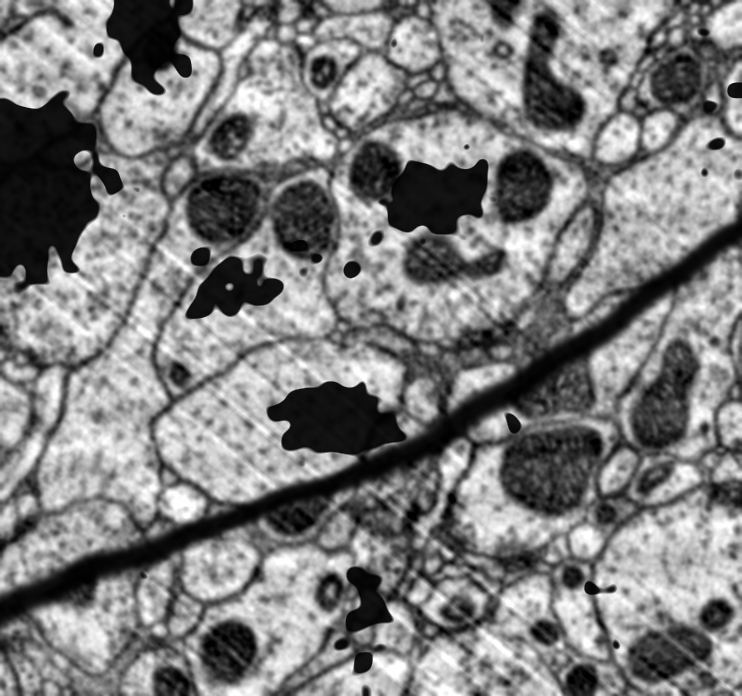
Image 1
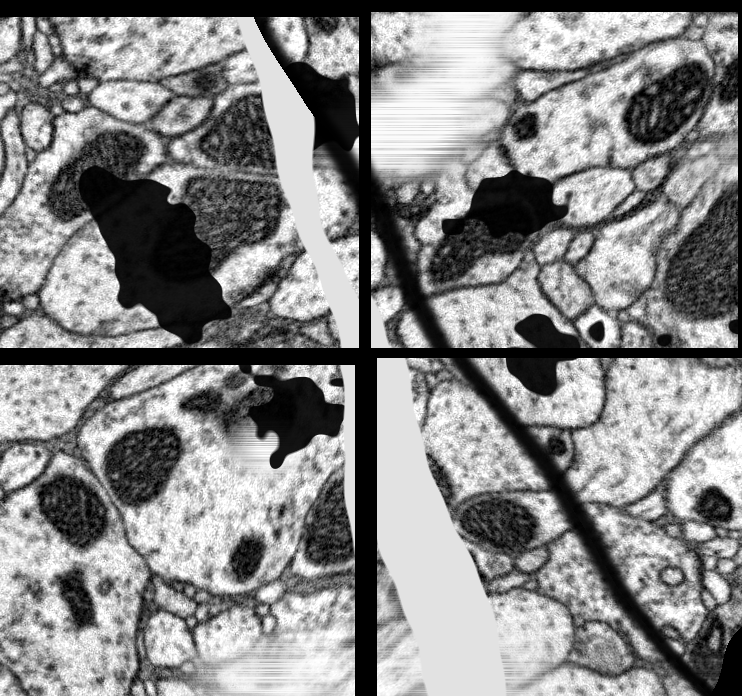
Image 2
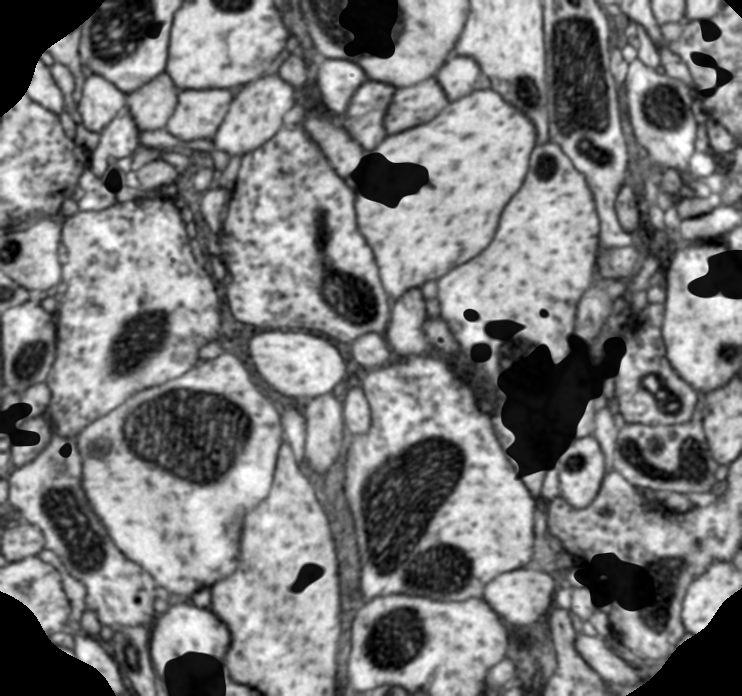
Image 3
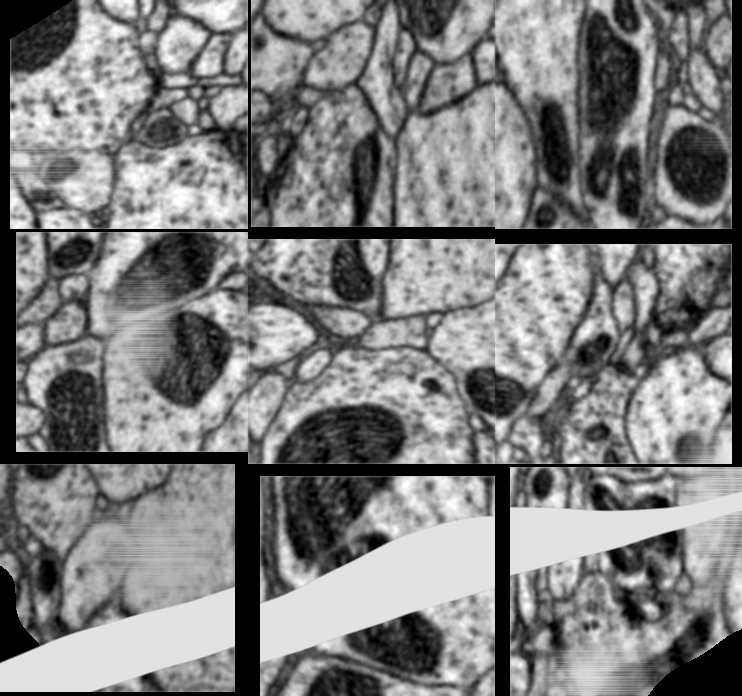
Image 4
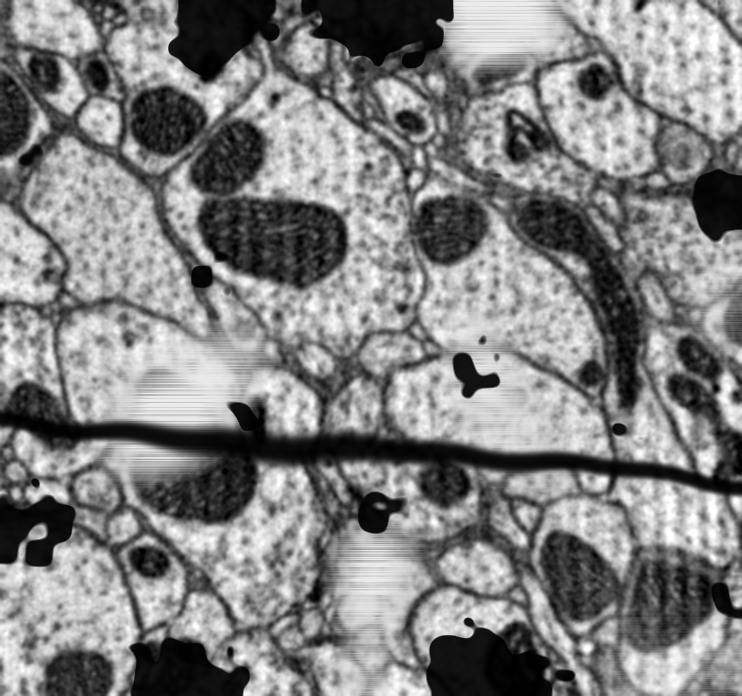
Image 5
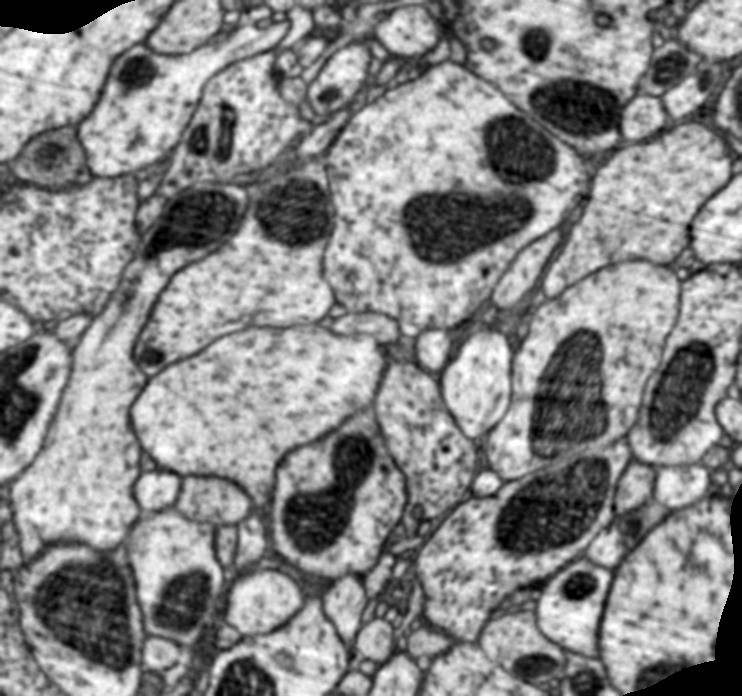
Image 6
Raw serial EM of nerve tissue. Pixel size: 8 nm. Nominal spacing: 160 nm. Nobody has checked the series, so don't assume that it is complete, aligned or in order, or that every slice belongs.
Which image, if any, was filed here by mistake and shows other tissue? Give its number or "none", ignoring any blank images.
none

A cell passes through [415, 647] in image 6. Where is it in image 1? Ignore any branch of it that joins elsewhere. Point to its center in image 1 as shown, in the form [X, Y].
[455, 605]

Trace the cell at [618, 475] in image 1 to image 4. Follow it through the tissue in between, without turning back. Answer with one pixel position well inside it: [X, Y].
[67, 324]

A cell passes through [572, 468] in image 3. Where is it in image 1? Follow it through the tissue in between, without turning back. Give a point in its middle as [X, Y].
[369, 90]

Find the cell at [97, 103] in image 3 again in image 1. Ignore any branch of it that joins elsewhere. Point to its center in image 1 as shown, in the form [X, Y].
[396, 630]

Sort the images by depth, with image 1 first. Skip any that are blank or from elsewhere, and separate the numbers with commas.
1, 2, 6, 5, 4, 3

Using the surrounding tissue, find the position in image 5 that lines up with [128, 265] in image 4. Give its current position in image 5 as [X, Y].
[177, 510]

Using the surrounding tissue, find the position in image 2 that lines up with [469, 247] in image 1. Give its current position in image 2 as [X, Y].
[228, 416]

